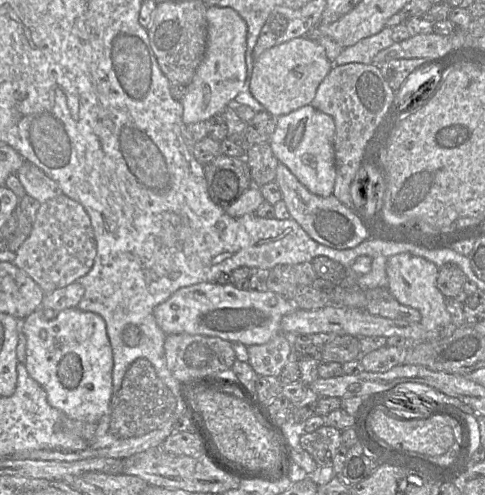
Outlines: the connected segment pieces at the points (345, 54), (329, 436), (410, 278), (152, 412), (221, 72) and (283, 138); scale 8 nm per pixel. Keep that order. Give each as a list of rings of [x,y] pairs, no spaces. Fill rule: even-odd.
[[[385,27],[379,33],[364,38],[353,46],[344,48],[335,59],[333,66],[349,63],[372,64],[374,57],[393,43],[392,28]]]
[[[324,425],[314,432],[301,435],[299,443],[318,467],[332,466],[332,460],[341,445],[341,431]]]
[[[407,252],[391,256],[386,265],[387,289],[402,305],[417,309],[421,314],[420,323],[428,332],[428,339],[449,336],[455,330],[451,316],[446,310],[446,297],[437,288],[439,268],[431,261]]]
[[[137,359],[126,371],[118,399],[110,404],[109,431],[121,438],[145,435],[165,423],[174,413],[177,400],[158,377],[153,365],[146,359]]]
[[[219,6],[207,8],[207,21],[206,52],[182,99],[185,125],[209,120],[214,114],[223,113],[227,106],[234,105],[234,99],[243,88],[246,79],[246,21],[233,8]]]
[[[308,104],[276,117],[276,128],[269,144],[278,162],[284,164],[310,192],[328,197],[333,194],[336,179],[334,136],[334,119]]]

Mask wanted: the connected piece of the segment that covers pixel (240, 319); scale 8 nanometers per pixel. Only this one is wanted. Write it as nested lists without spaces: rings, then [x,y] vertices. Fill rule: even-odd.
[[[204,282],[176,291],[154,308],[158,326],[166,335],[186,333],[218,337],[247,347],[269,342],[281,333],[281,320],[296,309],[293,301],[271,291],[240,290],[231,284]]]

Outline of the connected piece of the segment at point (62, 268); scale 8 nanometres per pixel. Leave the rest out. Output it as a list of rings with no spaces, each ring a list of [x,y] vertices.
[[[60,194],[40,203],[31,233],[15,252],[12,263],[29,275],[44,293],[50,293],[86,275],[93,266],[95,257],[96,241],[89,215],[80,203],[65,194]]]

